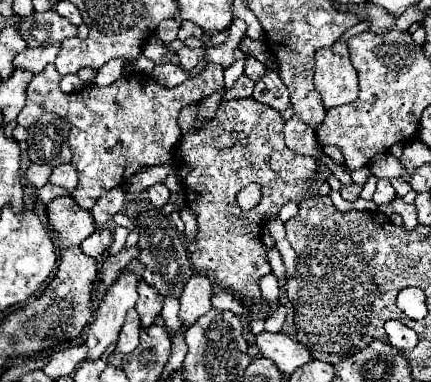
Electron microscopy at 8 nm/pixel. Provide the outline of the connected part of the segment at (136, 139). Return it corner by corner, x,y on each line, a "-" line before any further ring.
209,63
201,73
189,77
177,87
165,87
151,75
135,73
129,77
119,77
107,87
89,85
83,91
67,95
59,89
59,81
61,75
55,65
47,65
41,73
37,73
27,87
27,103
17,117
17,123
27,127
45,111
57,113
69,121
69,145
73,151
71,163
79,173
73,199
79,207
91,211
103,193
123,185
139,169
163,165
173,157
175,143
181,137
181,127
177,121
179,111
223,91
223,67

